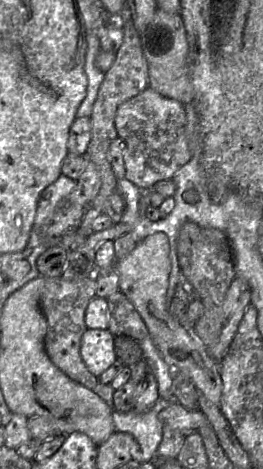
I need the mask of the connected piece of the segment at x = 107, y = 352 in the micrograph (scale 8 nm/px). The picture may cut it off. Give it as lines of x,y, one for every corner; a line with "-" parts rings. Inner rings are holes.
87,329
81,339
81,357
96,377
99,377
117,360
115,336
108,329

